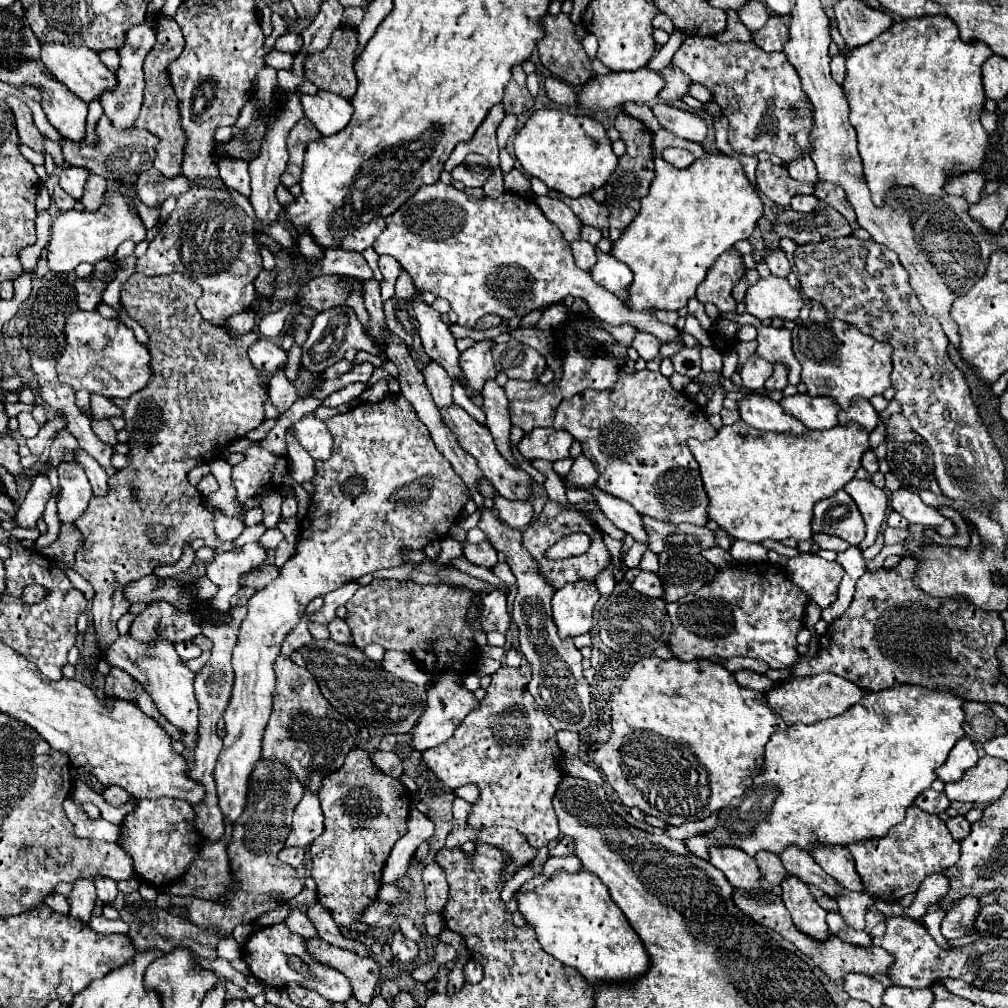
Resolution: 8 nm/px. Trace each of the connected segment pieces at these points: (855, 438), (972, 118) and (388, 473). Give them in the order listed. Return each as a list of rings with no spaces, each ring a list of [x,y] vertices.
[[[740,420],[732,426],[722,426],[716,438],[708,442],[698,442],[694,438],[688,440],[688,448],[700,464],[704,488],[710,496],[710,520],[714,520],[722,530],[748,542],[760,542],[764,538],[794,538],[796,542],[806,542],[812,538],[810,524],[814,504],[822,498],[830,498],[854,478],[854,472],[862,466],[860,460],[864,452],[870,450],[870,440],[868,432],[856,422],[844,426],[836,424],[828,430],[806,430],[804,434],[794,436],[790,432],[758,432]]]
[[[942,14],[894,22],[878,38],[852,50],[846,60],[848,74],[842,88],[850,104],[850,124],[858,134],[858,152],[874,204],[884,204],[892,184],[914,186],[922,194],[942,196],[948,174],[980,168],[988,144],[988,134],[980,124],[986,100],[982,64],[990,56],[988,44],[964,42],[954,22]]]
[[[390,394],[378,404],[356,404],[348,412],[328,418],[326,428],[334,438],[332,456],[324,462],[316,460],[316,474],[312,478],[314,494],[308,514],[302,520],[302,534],[296,544],[296,554],[282,566],[280,576],[274,582],[254,592],[254,596],[248,600],[248,616],[240,626],[238,644],[234,648],[232,666],[236,680],[230,704],[224,712],[226,736],[214,770],[218,806],[226,820],[238,820],[246,808],[250,776],[256,768],[262,734],[272,712],[272,692],[276,680],[272,666],[280,654],[284,638],[302,620],[308,602],[316,596],[326,596],[330,590],[342,586],[350,578],[360,578],[368,572],[398,566],[398,552],[402,548],[424,548],[428,542],[444,540],[460,510],[470,500],[466,484],[454,472],[442,452],[438,452],[428,428],[422,424],[412,404],[404,396]]]

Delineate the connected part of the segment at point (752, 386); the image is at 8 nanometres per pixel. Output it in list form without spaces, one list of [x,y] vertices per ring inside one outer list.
[[[752,354],[748,358],[748,362],[744,364],[744,368],[740,370],[742,376],[742,384],[746,390],[758,390],[764,386],[764,382],[770,378],[772,374],[772,364],[758,358],[756,354]]]

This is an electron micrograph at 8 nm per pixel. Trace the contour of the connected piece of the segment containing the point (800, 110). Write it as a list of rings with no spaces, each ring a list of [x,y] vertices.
[[[686,38],[674,54],[672,64],[686,72],[692,82],[712,92],[730,122],[728,142],[738,154],[756,156],[758,152],[768,152],[790,162],[796,160],[800,152],[808,152],[812,108],[784,52],[768,54],[752,40],[722,44],[718,40]]]

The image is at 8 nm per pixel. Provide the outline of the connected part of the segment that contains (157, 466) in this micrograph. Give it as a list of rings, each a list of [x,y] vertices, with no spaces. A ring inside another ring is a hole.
[[[134,274],[124,286],[122,286],[122,306],[128,312],[130,318],[134,318],[146,332],[148,332],[148,350],[152,354],[152,380],[150,384],[136,392],[134,396],[122,400],[114,398],[112,402],[122,410],[122,418],[126,420],[126,432],[130,434],[128,446],[128,466],[118,470],[114,476],[108,478],[108,494],[96,496],[90,500],[90,508],[84,512],[84,516],[78,520],[78,530],[84,534],[86,542],[76,552],[76,566],[74,570],[86,578],[96,596],[92,600],[92,618],[94,618],[94,630],[96,630],[96,646],[98,654],[90,660],[82,658],[80,662],[86,664],[86,670],[96,674],[96,664],[102,660],[102,652],[114,644],[118,638],[116,622],[128,612],[130,602],[122,596],[122,584],[142,578],[150,572],[154,572],[158,566],[164,564],[176,564],[180,556],[184,554],[184,546],[202,538],[206,546],[218,548],[220,542],[214,536],[214,514],[206,508],[204,496],[194,488],[186,474],[200,464],[206,464],[208,460],[220,456],[222,448],[234,440],[242,438],[246,432],[258,428],[264,420],[264,404],[268,400],[268,382],[270,374],[258,370],[246,350],[248,346],[260,338],[256,332],[246,334],[244,338],[238,338],[234,342],[224,328],[218,328],[214,324],[208,324],[202,320],[196,300],[202,296],[202,288],[184,274],[166,274],[166,276],[142,276]],[[160,524],[166,528],[164,544],[154,544],[148,536],[148,528]]]

